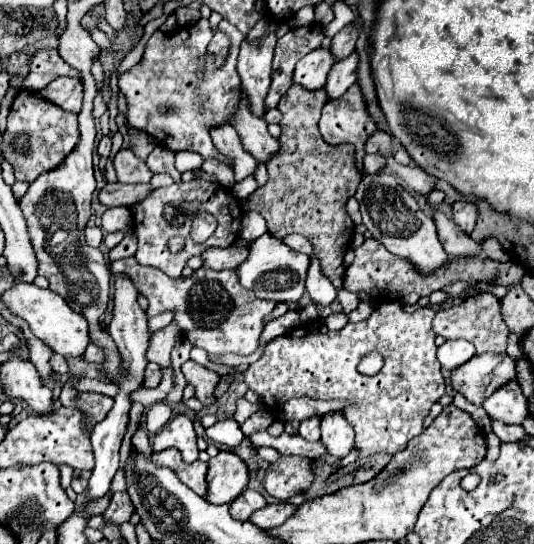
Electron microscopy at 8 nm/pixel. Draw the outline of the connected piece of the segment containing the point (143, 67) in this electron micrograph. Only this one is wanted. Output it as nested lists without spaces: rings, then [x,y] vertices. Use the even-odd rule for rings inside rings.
[[[199,19],[197,23],[185,25],[175,33],[155,31],[145,43],[143,59],[129,71],[121,73],[117,85],[127,97],[127,121],[133,127],[147,131],[171,151],[197,151],[205,159],[215,157],[231,165],[231,161],[213,147],[209,129],[221,123],[229,123],[231,113],[239,101],[241,81],[237,73],[237,53],[245,35],[227,21],[219,23],[219,31],[223,31],[231,41],[223,67],[215,67],[215,57],[205,53],[213,31],[207,19]]]

